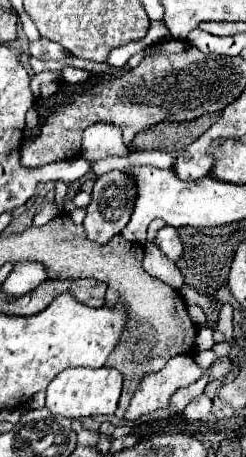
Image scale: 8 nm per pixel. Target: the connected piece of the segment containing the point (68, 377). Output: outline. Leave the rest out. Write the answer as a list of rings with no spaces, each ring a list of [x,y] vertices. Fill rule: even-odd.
[[[111,367],[63,369],[47,387],[47,409],[57,415],[65,415],[69,419],[113,415],[117,409],[119,395],[121,395],[121,381],[123,381],[121,373]]]

